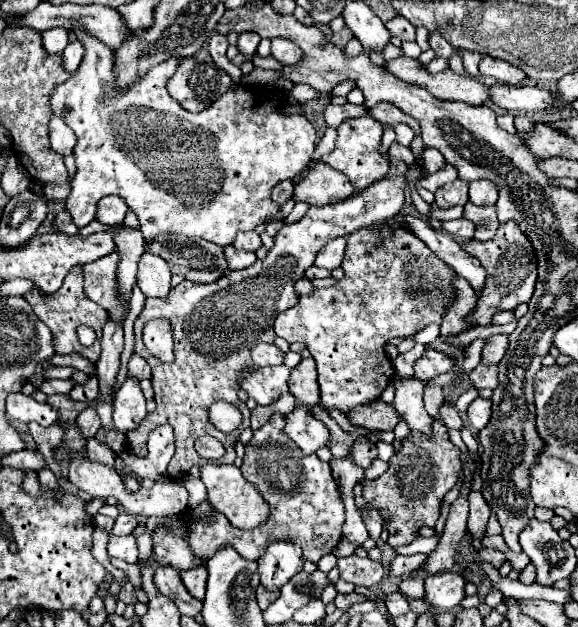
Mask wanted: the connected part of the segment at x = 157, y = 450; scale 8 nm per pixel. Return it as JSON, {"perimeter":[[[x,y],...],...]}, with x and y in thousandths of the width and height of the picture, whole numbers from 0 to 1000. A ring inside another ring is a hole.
{"perimeter":[[[273,679],[256,699],[256,718],[260,724],[253,730],[239,730],[232,724],[218,727],[218,718],[208,724],[208,730],[215,734],[215,743],[221,740],[221,750],[228,750],[239,762],[260,762],[260,766],[287,762],[287,743],[301,727],[298,683]]]}

